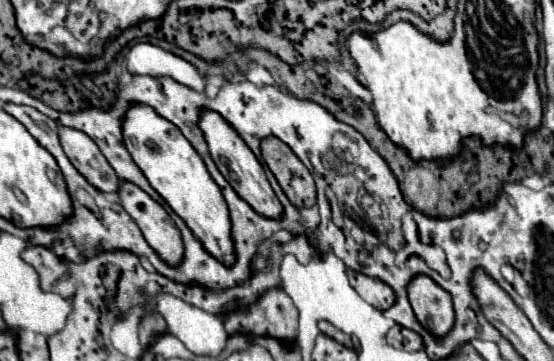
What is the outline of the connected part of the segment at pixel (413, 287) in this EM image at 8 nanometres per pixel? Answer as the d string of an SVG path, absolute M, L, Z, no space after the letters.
M418 275L408 285L408 299L416 319L434 337L446 337L454 325L454 309L450 295L430 277Z

